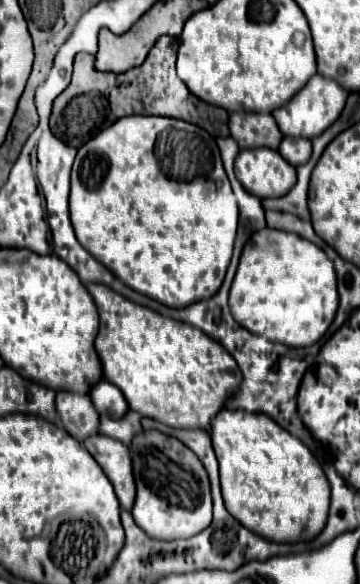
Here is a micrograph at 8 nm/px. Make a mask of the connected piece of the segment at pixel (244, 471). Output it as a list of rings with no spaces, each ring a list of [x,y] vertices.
[[[223,410],[213,418],[211,440],[219,460],[221,492],[227,512],[269,542],[313,540],[327,524],[329,482],[321,464],[301,440],[269,416]]]

